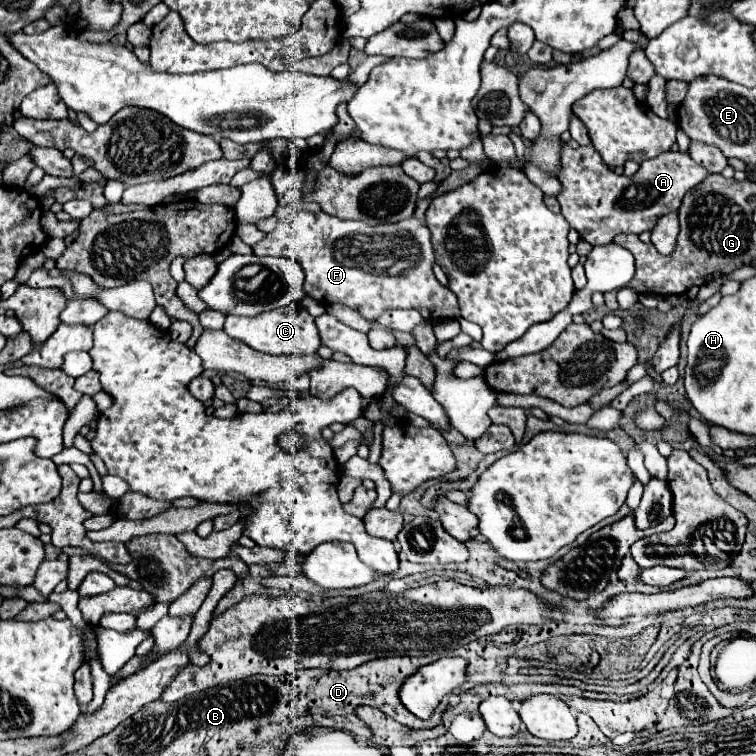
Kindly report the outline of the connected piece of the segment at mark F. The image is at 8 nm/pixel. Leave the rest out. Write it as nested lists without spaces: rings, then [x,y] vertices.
[[[300,210],[280,220],[276,230],[266,234],[252,250],[258,256],[278,256],[298,262],[306,276],[306,296],[324,304],[344,304],[372,322],[390,308],[414,308],[432,322],[460,318],[454,292],[434,278],[430,230],[416,216],[396,224],[370,226],[338,220],[326,212]]]

